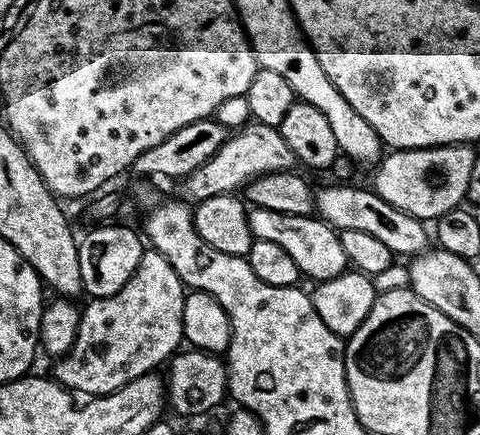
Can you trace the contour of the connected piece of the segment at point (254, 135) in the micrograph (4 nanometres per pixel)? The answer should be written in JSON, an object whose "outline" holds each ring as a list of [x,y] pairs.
{"outline":[[[250,121],[244,127],[234,130],[225,140],[225,144],[214,153],[199,169],[186,175],[184,198],[189,201],[200,201],[207,197],[224,195],[244,188],[245,184],[258,179],[260,175],[276,171],[294,170],[295,160],[291,149],[287,149],[287,141],[283,141],[280,130],[268,127],[256,121]]]}

